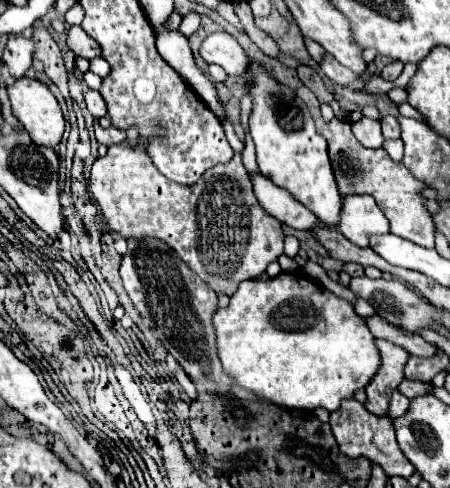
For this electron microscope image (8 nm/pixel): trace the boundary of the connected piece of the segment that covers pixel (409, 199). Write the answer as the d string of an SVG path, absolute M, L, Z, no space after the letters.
M300 86L296 90L296 94L306 102L306 106L312 112L312 118L316 122L318 132L328 142L328 154L330 154L334 176L336 176L338 192L342 196L370 194L376 200L376 204L380 206L380 210L388 216L392 234L396 234L404 240L410 240L414 244L432 248L434 246L434 220L432 220L430 212L426 210L426 198L422 194L422 190L428 186L422 180L414 178L414 174L404 166L404 162L394 162L386 150L382 150L382 148L370 150L370 148L362 146L356 140L356 136L352 134L350 122L338 120L338 118L324 122L324 118L320 114L320 102L306 86Z

